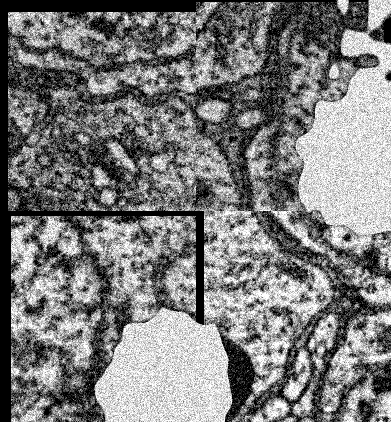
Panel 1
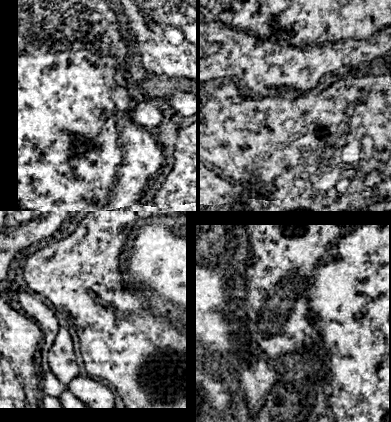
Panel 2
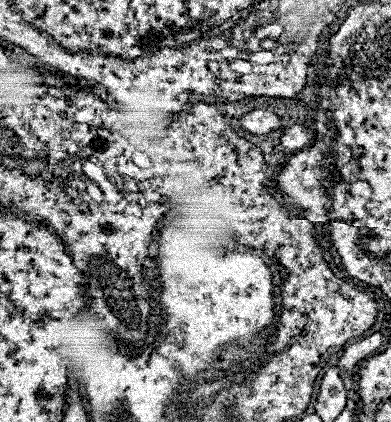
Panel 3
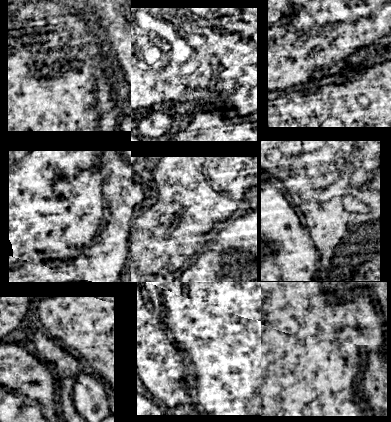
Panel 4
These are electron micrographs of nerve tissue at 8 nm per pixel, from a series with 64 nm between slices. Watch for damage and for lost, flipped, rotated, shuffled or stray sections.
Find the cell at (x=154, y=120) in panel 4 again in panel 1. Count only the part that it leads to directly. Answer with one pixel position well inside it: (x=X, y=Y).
(x=213, y=110)

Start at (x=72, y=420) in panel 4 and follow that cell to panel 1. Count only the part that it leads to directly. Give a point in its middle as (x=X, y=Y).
(x=306, y=407)

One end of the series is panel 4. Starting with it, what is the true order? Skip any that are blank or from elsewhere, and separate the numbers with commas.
4, 3, 2, 1

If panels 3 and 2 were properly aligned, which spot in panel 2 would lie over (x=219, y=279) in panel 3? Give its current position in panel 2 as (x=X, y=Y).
(x=179, y=246)

